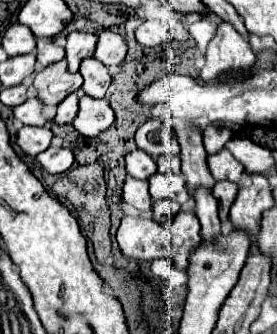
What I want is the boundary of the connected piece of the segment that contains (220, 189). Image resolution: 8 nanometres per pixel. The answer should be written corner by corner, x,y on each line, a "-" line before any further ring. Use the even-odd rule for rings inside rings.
218,181
214,185
212,193
220,203
220,221
226,221
228,213
230,213
230,207
232,207
232,203
236,199
236,193
238,193
238,185
232,183
232,181

